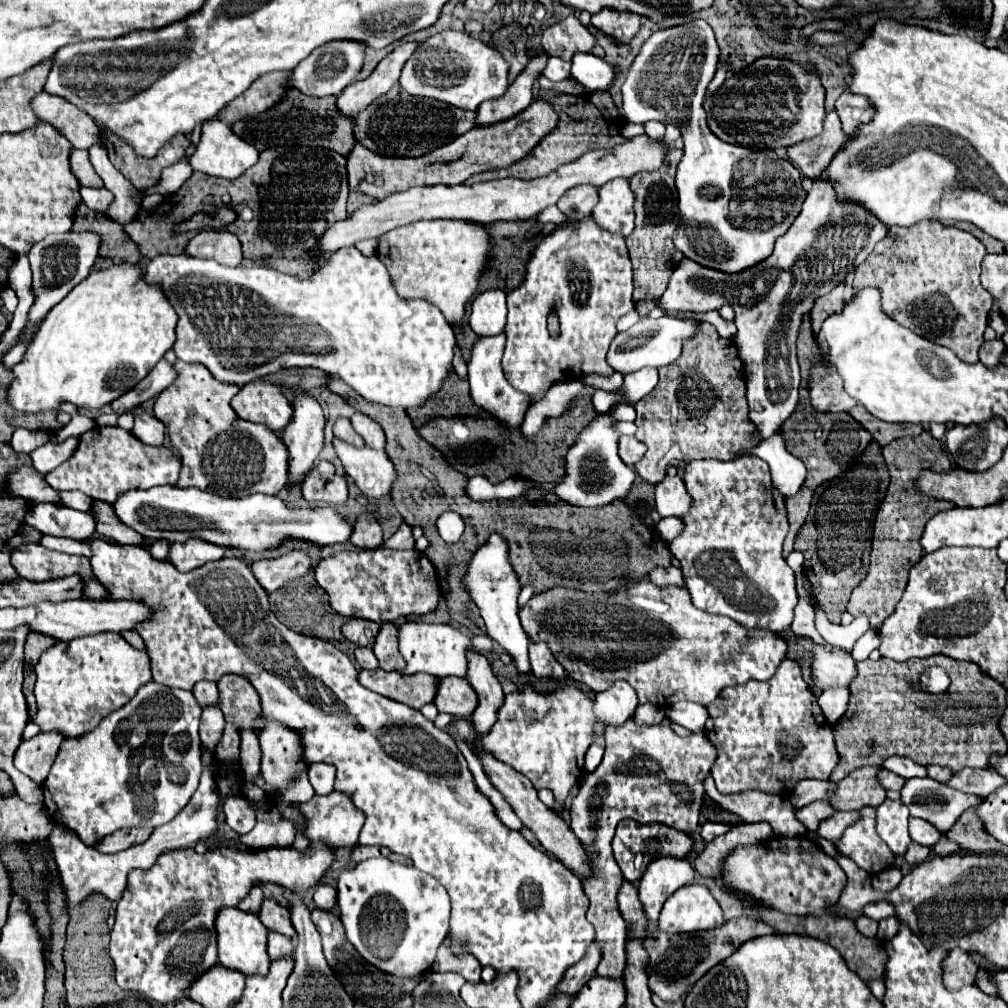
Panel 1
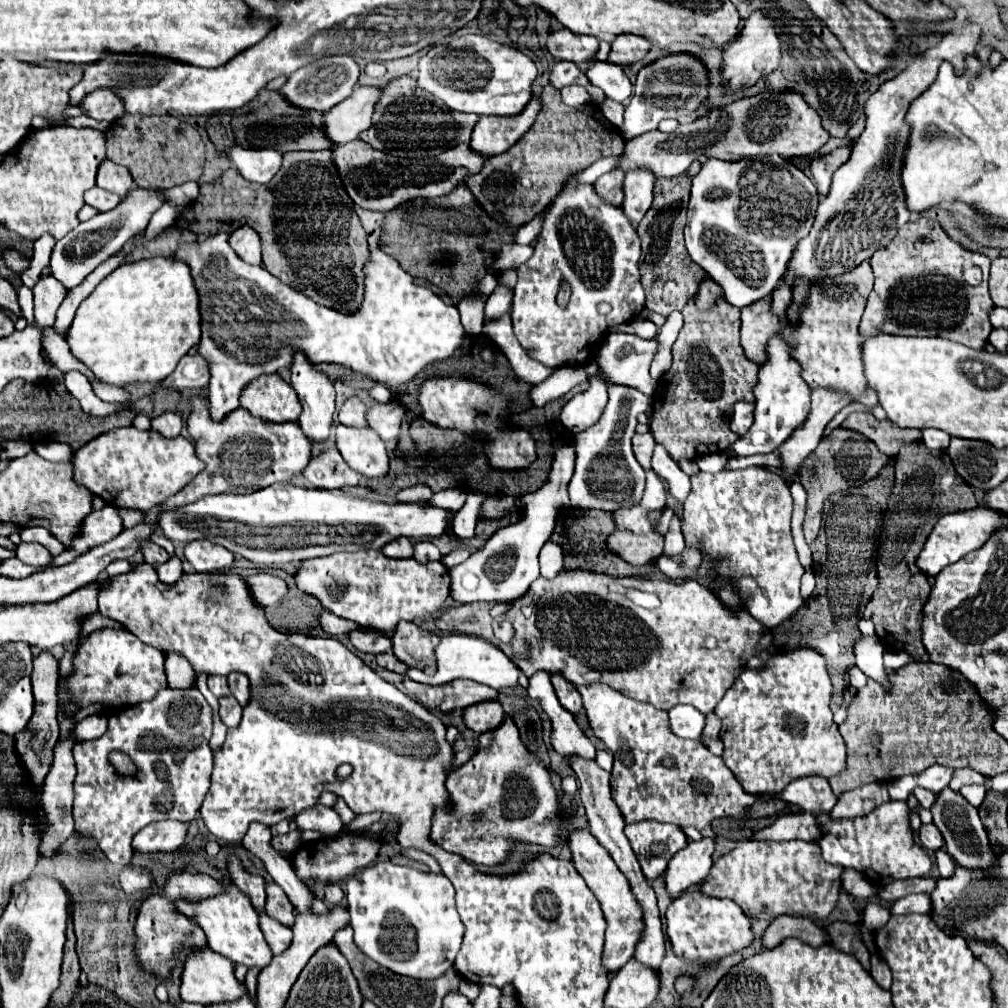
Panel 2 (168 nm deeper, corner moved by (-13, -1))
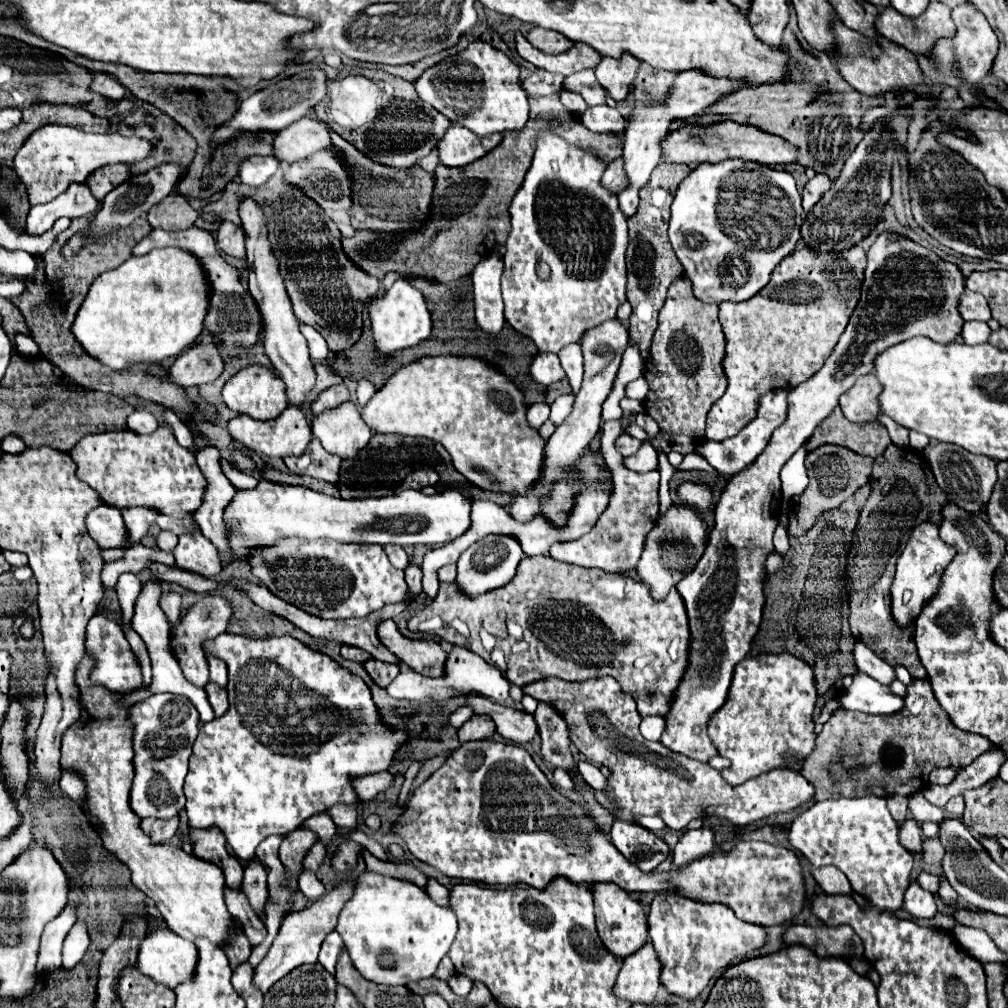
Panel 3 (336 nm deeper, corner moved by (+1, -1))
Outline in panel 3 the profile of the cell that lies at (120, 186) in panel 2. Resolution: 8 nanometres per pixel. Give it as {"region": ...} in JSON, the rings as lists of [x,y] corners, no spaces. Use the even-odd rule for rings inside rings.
{"region":[[[108,164],[108,166],[98,168],[96,172],[92,172],[92,176],[88,176],[86,184],[90,186],[92,196],[96,200],[102,200],[110,190],[120,186],[130,176],[132,176],[130,164]]]}

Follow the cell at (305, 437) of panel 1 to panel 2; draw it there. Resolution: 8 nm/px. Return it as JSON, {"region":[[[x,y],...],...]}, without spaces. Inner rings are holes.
{"region":[[[296,354],[290,372],[292,386],[302,402],[298,426],[310,442],[324,442],[334,424],[334,386],[326,374],[310,366],[304,354]]]}

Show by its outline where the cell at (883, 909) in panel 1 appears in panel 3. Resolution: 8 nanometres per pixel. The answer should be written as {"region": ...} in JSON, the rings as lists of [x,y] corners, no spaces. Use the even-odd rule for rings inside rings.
{"region":[[[916,880],[910,884],[904,896],[904,910],[918,920],[932,920],[936,914],[936,898],[924,890]]]}

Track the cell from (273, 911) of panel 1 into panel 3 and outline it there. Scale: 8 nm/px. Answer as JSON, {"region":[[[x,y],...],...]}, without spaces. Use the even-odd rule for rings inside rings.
{"region":[[[250,860],[244,866],[244,878],[242,878],[240,890],[248,896],[248,902],[256,912],[264,910],[264,904],[266,904],[266,898],[268,898],[266,868],[258,860]]]}

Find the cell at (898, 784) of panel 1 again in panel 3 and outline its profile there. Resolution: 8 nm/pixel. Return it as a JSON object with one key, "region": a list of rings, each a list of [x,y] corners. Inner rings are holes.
{"region":[[[920,792],[910,796],[908,808],[910,808],[912,818],[918,820],[918,822],[926,822],[926,820],[928,822],[942,822],[944,820],[944,810],[934,806],[934,804],[930,804]]]}

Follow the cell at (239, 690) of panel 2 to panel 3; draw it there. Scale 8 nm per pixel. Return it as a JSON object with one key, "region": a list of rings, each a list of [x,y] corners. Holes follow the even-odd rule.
{"region":[[[208,656],[208,666],[210,666],[210,680],[220,684],[220,686],[226,686],[226,662],[224,660],[218,660],[214,656]]]}

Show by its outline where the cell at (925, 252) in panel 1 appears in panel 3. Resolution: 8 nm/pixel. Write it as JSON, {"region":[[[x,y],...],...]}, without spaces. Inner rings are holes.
{"region":[[[884,232],[876,238],[876,242],[868,248],[868,266],[864,272],[864,284],[860,302],[840,336],[834,352],[826,360],[826,364],[806,382],[792,388],[788,392],[788,416],[782,426],[778,426],[768,442],[768,448],[758,456],[756,464],[752,468],[746,468],[740,472],[740,476],[732,478],[722,492],[722,498],[716,506],[716,524],[710,532],[710,542],[700,558],[700,564],[684,578],[680,584],[676,584],[678,594],[684,600],[686,614],[688,614],[688,626],[690,626],[690,644],[688,644],[688,666],[684,670],[684,676],[674,692],[674,698],[670,702],[670,710],[664,716],[666,728],[662,732],[662,744],[686,758],[698,760],[702,764],[708,764],[710,758],[718,754],[716,746],[708,738],[708,722],[710,718],[724,706],[728,698],[728,688],[732,682],[734,666],[748,656],[752,638],[758,632],[762,606],[764,606],[764,594],[762,584],[766,576],[766,556],[774,552],[772,546],[772,534],[778,526],[778,508],[782,500],[780,492],[780,470],[782,466],[792,458],[792,454],[812,436],[814,428],[838,406],[838,398],[850,390],[856,382],[856,378],[870,374],[874,370],[874,358],[882,354],[886,348],[896,346],[908,338],[914,336],[926,336],[940,344],[950,344],[960,336],[960,324],[964,322],[958,314],[958,298],[964,292],[964,278],[960,270],[954,264],[948,264],[940,260],[934,252],[928,248],[922,248],[920,244],[902,238],[892,232]]]}

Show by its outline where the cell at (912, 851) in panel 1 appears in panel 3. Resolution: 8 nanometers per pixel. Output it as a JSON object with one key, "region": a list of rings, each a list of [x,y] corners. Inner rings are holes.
{"region":[[[944,880],[944,884],[940,886],[940,890],[938,890],[938,896],[940,896],[940,900],[942,900],[942,904],[944,906],[948,906],[948,908],[954,908],[956,904],[958,904],[958,894],[954,892],[954,888]]]}

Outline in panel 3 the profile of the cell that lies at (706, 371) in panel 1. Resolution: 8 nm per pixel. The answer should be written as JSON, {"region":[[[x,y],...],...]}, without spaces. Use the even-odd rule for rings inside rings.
{"region":[[[686,276],[674,280],[668,288],[668,300],[660,310],[660,324],[654,332],[644,370],[644,378],[650,384],[644,406],[648,406],[648,414],[658,422],[662,432],[690,434],[696,440],[704,440],[706,414],[728,384],[722,370],[724,344],[718,306],[696,300]]]}

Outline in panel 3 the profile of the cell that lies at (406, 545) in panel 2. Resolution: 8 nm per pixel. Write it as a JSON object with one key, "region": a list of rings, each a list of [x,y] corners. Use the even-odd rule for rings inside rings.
{"region":[[[388,544],[388,546],[384,546],[384,548],[386,548],[386,554],[388,554],[392,566],[396,566],[396,568],[400,568],[400,570],[404,570],[404,568],[408,566],[410,558],[408,558],[408,554],[404,552],[402,546],[392,546],[392,544]]]}

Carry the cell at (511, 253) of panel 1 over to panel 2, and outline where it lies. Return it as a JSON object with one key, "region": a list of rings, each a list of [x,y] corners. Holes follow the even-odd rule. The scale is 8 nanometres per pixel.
{"region":[[[460,184],[450,192],[450,196],[440,196],[434,200],[414,200],[414,204],[402,204],[402,208],[388,212],[384,222],[384,232],[380,242],[386,244],[384,252],[394,256],[406,272],[414,278],[426,278],[440,290],[444,290],[452,304],[458,306],[462,298],[476,290],[486,270],[500,256],[504,244],[514,244],[516,226],[504,224],[500,212],[490,216],[476,200],[474,194]],[[450,252],[450,264],[438,264],[438,256]]]}

